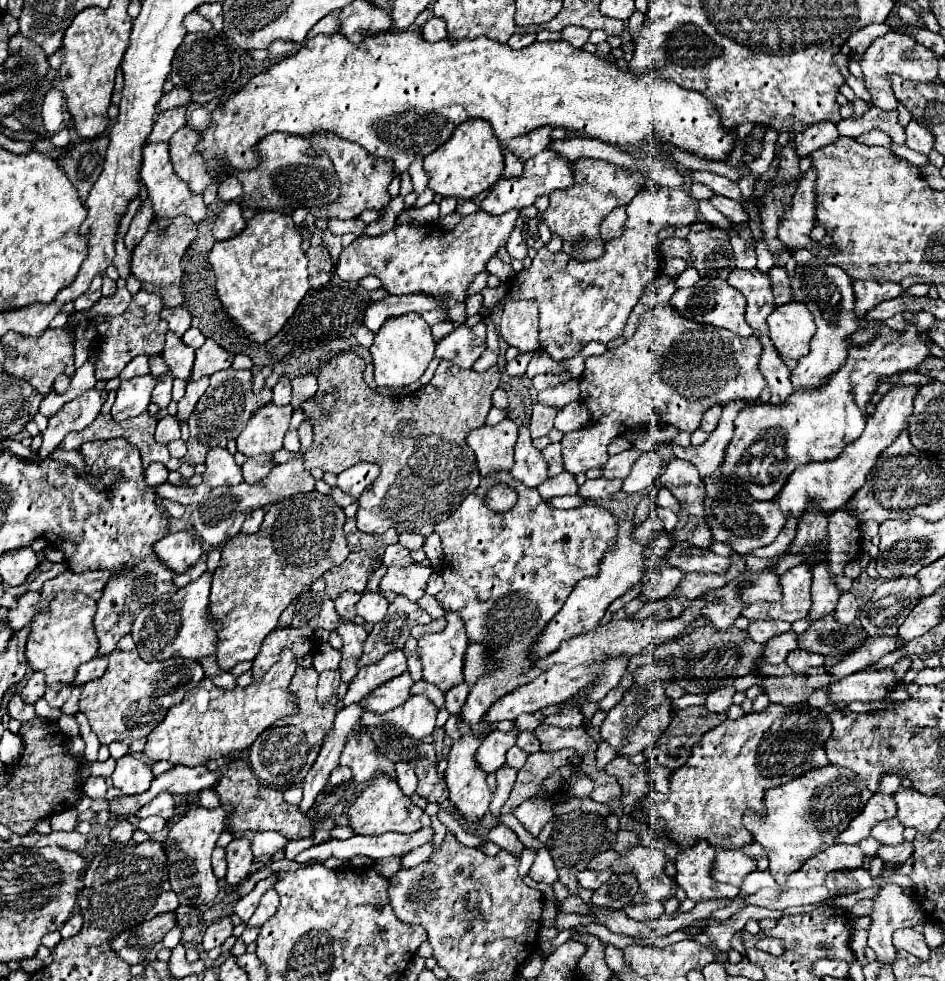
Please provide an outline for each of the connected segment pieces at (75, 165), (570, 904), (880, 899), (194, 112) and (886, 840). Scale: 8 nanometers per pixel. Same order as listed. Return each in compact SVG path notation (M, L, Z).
M100 135L92 141L80 141L72 149L64 153L64 157L58 161L60 169L68 175L70 183L78 189L80 201L84 203L92 185L96 183L104 155L106 155L106 135Z
M569 895L568 899L564 899L564 903L560 905L560 909L562 911L566 911L566 913L588 913L590 911L590 905L586 905L580 897L576 897L576 895Z
M884 881L874 897L874 907L870 913L872 925L868 929L868 947L872 947L882 963L894 963L896 947L892 945L892 935L896 929L914 927L916 921L926 921L924 909L916 905L916 899L904 895L900 885Z
M218 96L216 101L212 101L208 105L196 105L196 103L192 103L190 109L186 111L186 125L194 127L196 131L202 131L206 127L206 123L210 121L210 115L212 115L214 107L220 103L220 98Z
M892 817L892 819L888 819L888 821L878 823L878 825L872 829L870 835L872 835L874 839L882 841L884 845L898 845L898 843L904 841L902 831L904 831L904 825L900 825L900 821L896 821L896 817Z

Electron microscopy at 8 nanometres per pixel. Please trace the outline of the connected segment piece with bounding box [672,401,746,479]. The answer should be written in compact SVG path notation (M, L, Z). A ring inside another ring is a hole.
M736 401L736 403L724 405L722 419L720 419L718 427L708 435L706 443L698 445L698 447L692 447L692 445L690 447L672 447L674 455L696 465L702 479L712 475L724 457L724 449L734 433L734 419L740 413L740 409L744 409L744 405L746 405L746 401Z

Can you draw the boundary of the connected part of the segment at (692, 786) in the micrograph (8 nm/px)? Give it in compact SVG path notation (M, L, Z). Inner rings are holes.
M800 703L800 705L768 705L762 713L746 713L740 719L726 719L716 729L704 733L704 737L692 747L692 755L688 757L686 765L676 769L670 775L670 793L648 793L642 799L644 817L650 821L662 819L666 837L676 843L680 849L686 849L692 839L704 839L714 847L720 849L740 849L754 841L752 833L744 827L742 817L748 809L752 809L758 817L764 817L764 789L772 789L784 785L798 775L828 765L824 741L832 733L830 721L818 709Z

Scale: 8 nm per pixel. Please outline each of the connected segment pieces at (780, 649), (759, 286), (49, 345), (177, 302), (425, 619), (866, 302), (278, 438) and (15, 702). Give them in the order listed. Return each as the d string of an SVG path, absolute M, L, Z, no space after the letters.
M788 631L788 633L782 633L778 637L772 637L772 641L768 641L768 645L764 645L764 653L762 653L762 659L770 665L778 665L782 661L786 661L786 655L796 649L796 633Z
M734 269L726 281L746 297L746 321L754 329L754 335L756 337L768 335L766 317L776 307L768 273L760 273L758 269L752 271Z
M46 329L44 335L40 335L40 337L24 337L20 333L8 331L2 337L2 347L6 353L6 359L2 365L4 371L8 375L26 379L32 387L40 389L42 395L48 395L52 391L52 383L54 383L56 375L74 373L74 345L72 345L68 329L58 329L54 333L52 333L52 329Z
M176 217L172 221L172 225L162 231L158 229L158 225L150 225L148 233L144 235L144 239L140 241L140 245L134 249L134 257L132 257L132 275L140 281L144 291L156 293L162 297L166 307L182 307L184 305L184 295L182 295L182 257L188 249L188 245L194 241L198 233L196 223L190 217Z
M396 597L396 601L390 603L386 617L374 625L368 639L364 641L364 653L358 661L358 667L372 665L386 653L402 649L406 639L410 637L410 629L414 625L424 625L430 621L432 617L416 603L408 601L406 597Z
M852 281L854 297L856 297L856 315L864 317L870 309L874 309L878 303L886 299L896 299L904 295L904 289L898 283L886 283L886 281Z
M272 403L262 407L238 435L238 451L242 451L246 457L256 457L262 453L274 453L282 449L292 413L292 405L278 407Z
M14 695L12 701L10 701L10 705L8 705L8 715L12 719L18 719L18 721L24 723L24 721L32 721L32 717L36 717L36 711L34 711L32 705L24 703L18 695Z

